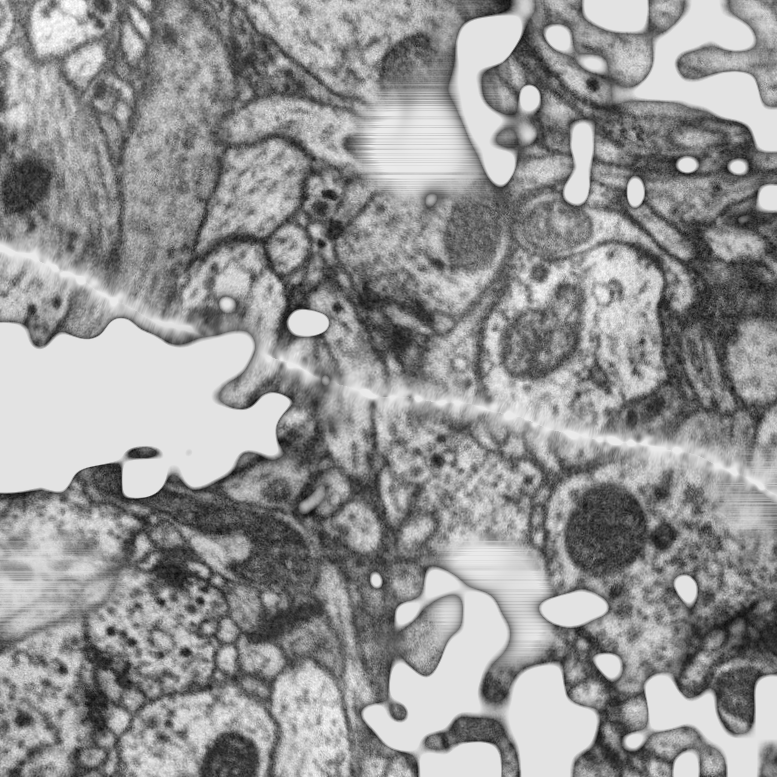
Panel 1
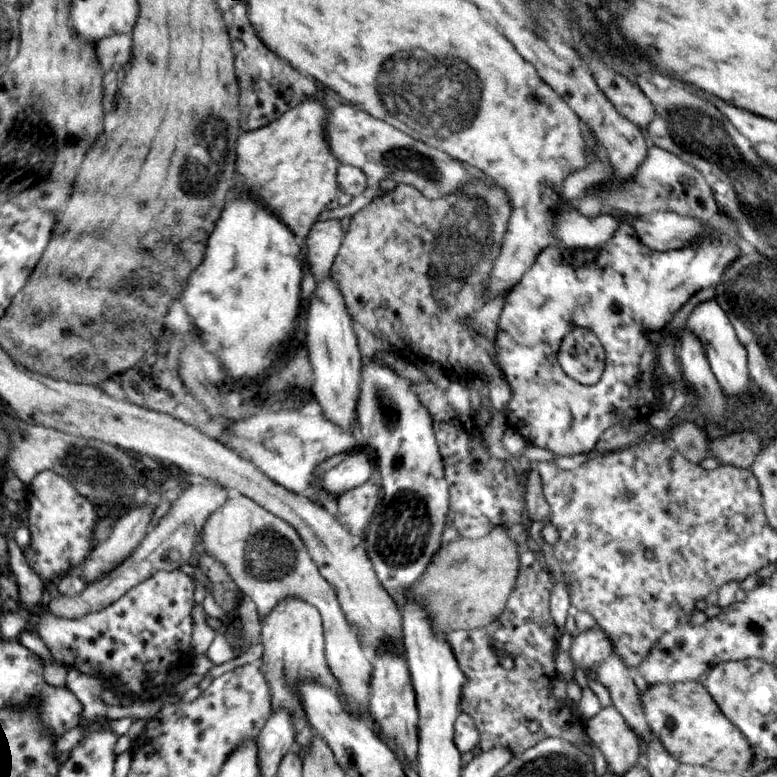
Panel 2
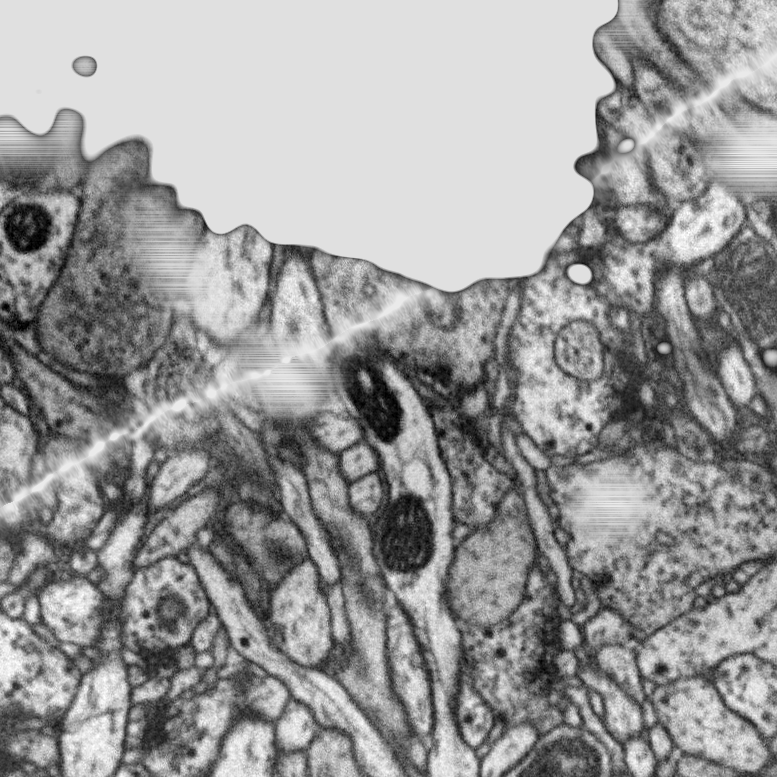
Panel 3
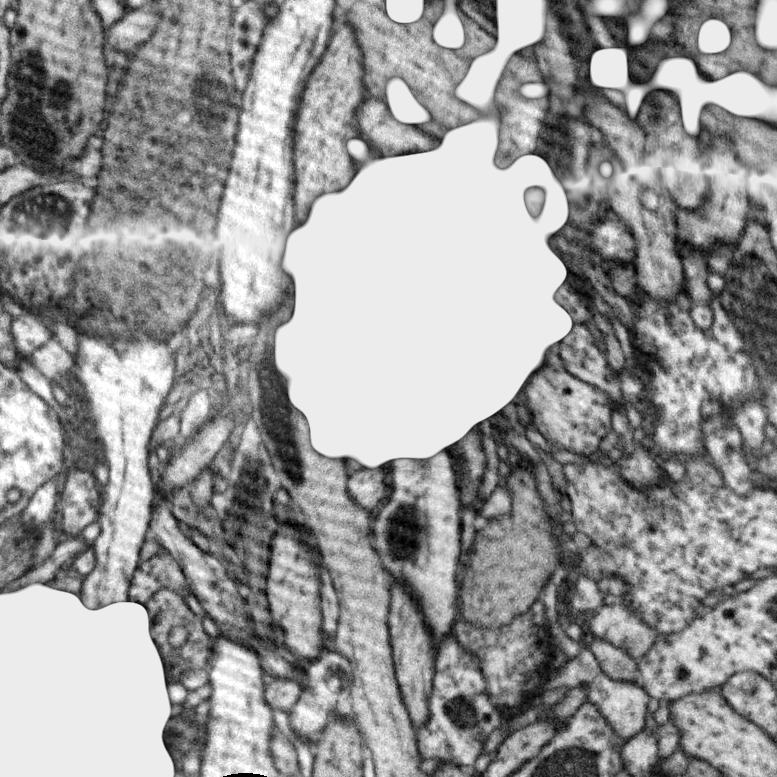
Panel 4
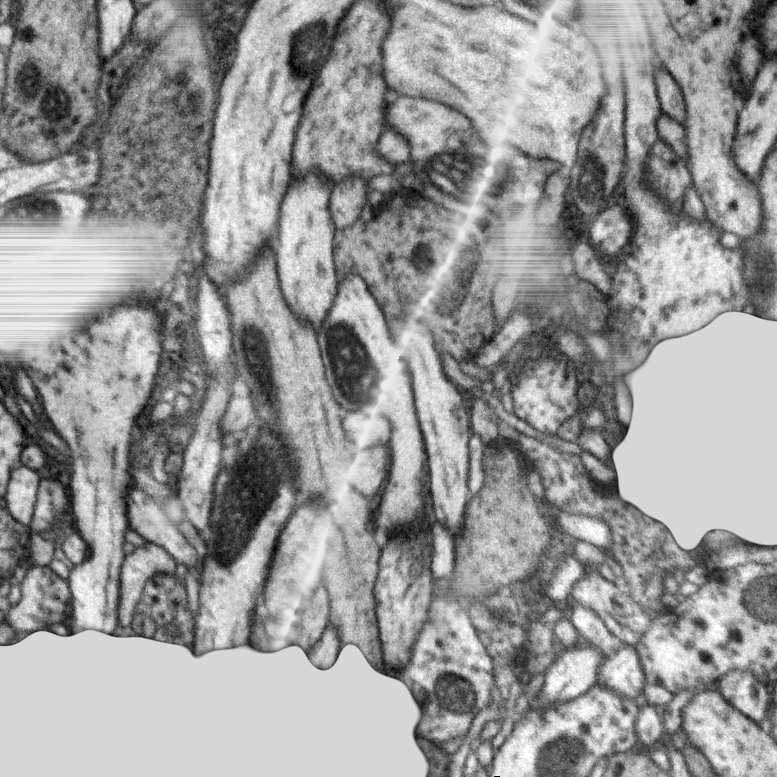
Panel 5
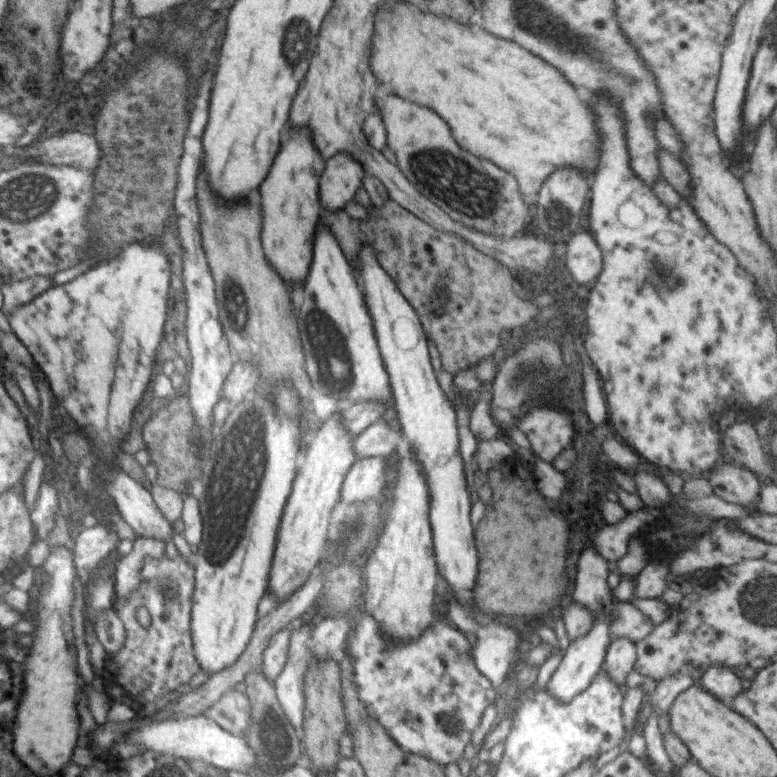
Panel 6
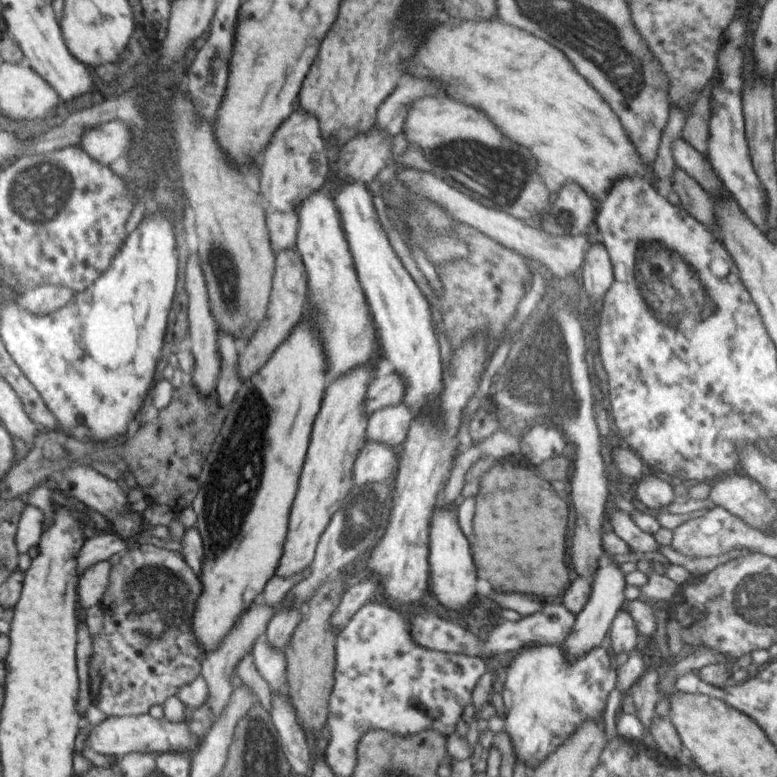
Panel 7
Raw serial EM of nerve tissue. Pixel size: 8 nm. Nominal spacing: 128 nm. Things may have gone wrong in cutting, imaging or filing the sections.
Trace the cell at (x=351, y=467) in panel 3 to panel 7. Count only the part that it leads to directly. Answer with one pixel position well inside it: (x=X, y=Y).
(x=391, y=426)

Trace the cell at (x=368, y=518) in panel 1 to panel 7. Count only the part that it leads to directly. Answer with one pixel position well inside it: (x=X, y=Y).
(x=374, y=464)

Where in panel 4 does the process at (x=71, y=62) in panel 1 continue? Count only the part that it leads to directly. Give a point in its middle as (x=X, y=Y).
(x=138, y=26)

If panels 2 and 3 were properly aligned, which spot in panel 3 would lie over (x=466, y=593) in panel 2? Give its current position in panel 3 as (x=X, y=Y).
(x=476, y=595)

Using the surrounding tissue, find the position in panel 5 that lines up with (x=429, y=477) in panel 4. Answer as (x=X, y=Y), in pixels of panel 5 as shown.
(x=415, y=470)

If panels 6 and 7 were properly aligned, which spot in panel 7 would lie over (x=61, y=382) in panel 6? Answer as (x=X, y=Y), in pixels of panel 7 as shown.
(x=64, y=413)

